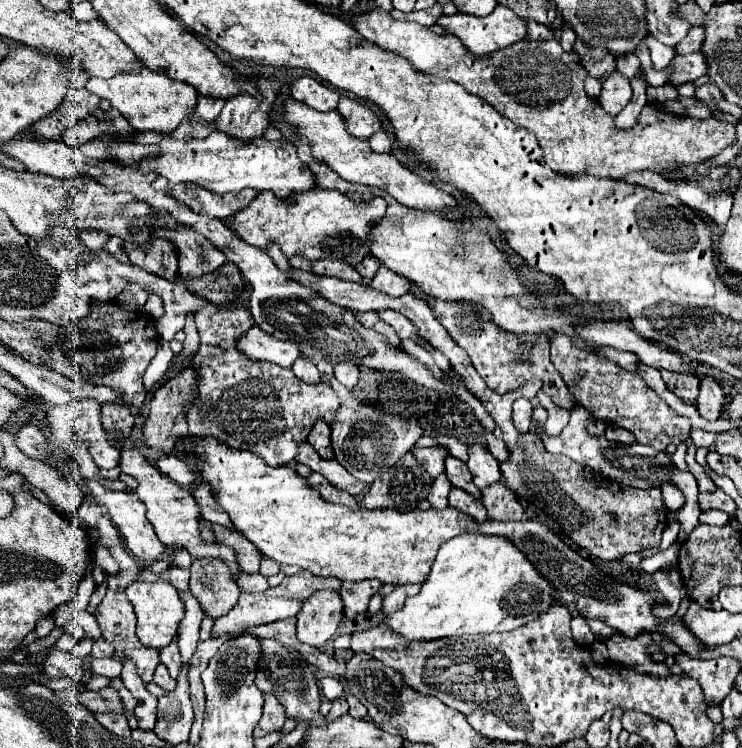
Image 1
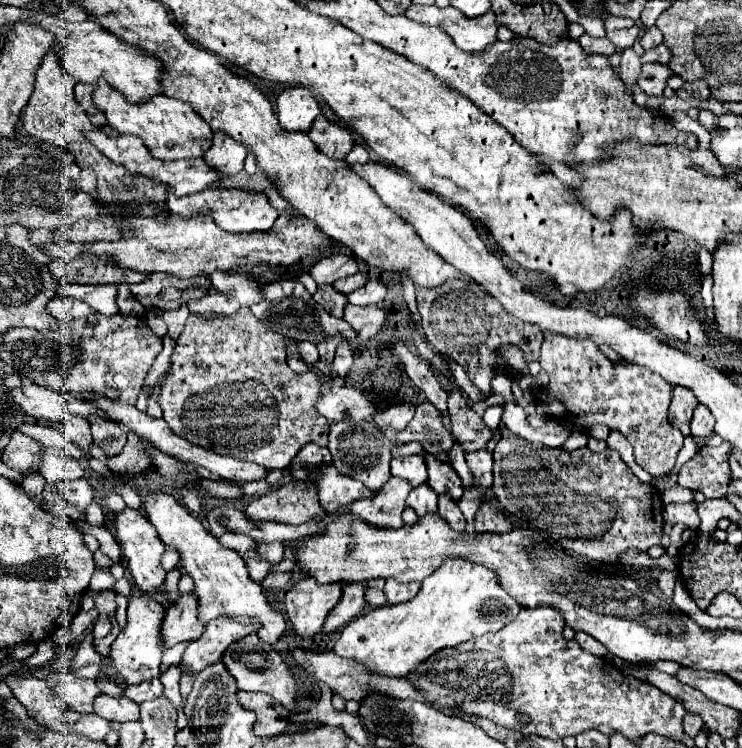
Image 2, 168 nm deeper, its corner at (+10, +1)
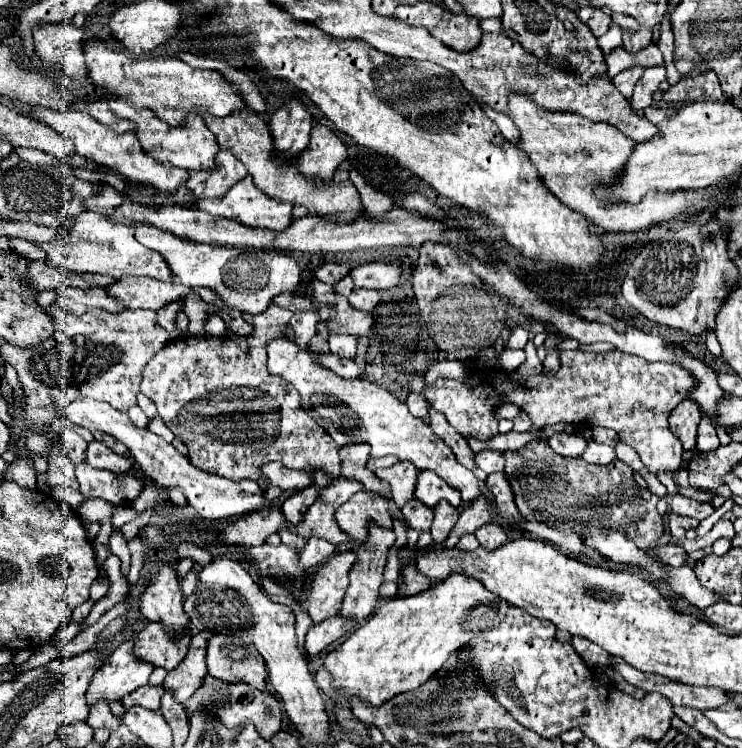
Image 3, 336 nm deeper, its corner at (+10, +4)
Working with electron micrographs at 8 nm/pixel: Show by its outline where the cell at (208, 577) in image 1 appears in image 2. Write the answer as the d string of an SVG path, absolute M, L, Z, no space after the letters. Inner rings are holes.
M194 592L182 594L174 604L166 608L166 618L162 624L162 636L166 648L184 640L196 640L200 638L200 634L204 634L206 624L198 620L198 612L200 604L196 604Z

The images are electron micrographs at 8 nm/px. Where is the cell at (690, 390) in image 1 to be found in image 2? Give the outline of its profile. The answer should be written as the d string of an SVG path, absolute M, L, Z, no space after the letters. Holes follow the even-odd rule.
M674 386L672 404L668 408L668 420L684 436L690 434L690 418L692 418L696 404L698 404L698 400L696 400L696 396L692 396L692 392L688 392L688 388Z

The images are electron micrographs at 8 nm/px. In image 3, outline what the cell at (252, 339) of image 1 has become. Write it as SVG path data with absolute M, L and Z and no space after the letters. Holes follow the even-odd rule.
M312 355L320 365L324 365L326 369L332 369L334 373L338 373L344 379L356 379L362 375L360 367L352 361L352 359L340 359L336 355Z

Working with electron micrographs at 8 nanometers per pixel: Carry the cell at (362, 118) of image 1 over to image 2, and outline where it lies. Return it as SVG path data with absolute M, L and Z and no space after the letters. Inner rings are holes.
M322 114L314 120L308 136L318 146L318 150L322 150L326 156L330 156L334 160L346 158L354 146L352 132L346 126L332 122Z

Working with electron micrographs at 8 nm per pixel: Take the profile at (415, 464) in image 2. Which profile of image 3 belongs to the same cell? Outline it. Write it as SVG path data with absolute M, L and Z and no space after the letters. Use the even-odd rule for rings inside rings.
M398 461L388 469L376 469L376 477L390 485L390 501L402 509L414 497L414 485L418 471L408 461Z

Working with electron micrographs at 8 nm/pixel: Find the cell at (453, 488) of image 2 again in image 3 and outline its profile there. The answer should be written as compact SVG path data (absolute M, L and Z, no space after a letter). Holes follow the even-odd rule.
M422 471L418 475L414 497L418 501L424 501L426 507L436 507L436 503L442 499L450 501L454 507L460 507L460 503L462 503L460 493L456 489L452 489L448 483L444 483L440 477L436 477L436 473L432 473L432 471Z

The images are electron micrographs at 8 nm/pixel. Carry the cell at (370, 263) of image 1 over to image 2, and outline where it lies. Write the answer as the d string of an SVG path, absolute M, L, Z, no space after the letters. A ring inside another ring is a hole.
M346 254L324 258L310 268L310 276L316 280L316 284L332 284L338 278L346 278L356 272L360 272L358 262Z

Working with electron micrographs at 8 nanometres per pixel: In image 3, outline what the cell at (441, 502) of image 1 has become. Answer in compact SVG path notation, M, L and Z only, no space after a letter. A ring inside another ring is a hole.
M408 501L408 505L402 507L402 515L404 519L408 521L408 525L412 529L416 529L418 533L420 531L430 531L430 525L432 525L432 517L434 517L434 511L430 507L426 507L424 503L420 501Z

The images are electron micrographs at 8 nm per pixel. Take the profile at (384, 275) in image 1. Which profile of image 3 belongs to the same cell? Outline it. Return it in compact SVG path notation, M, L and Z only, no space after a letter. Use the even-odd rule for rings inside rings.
M354 289L348 297L348 301L354 309L366 311L366 313L370 313L378 305L378 299L380 299L380 293L374 289Z

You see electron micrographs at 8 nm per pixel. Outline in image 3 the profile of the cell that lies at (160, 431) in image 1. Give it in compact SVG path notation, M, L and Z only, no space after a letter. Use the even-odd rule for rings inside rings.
M92 441L88 443L86 449L86 463L90 467L98 467L98 469L108 469L108 471L118 471L118 473L126 473L132 469L132 461L128 457L120 457L114 451L110 451L104 443L100 441Z

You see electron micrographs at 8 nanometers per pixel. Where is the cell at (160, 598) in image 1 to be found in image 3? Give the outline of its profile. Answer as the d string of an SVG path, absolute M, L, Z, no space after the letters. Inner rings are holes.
M132 639L124 641L96 671L86 693L88 707L96 705L96 701L122 701L124 695L148 683L154 667L138 661L132 653L132 645Z

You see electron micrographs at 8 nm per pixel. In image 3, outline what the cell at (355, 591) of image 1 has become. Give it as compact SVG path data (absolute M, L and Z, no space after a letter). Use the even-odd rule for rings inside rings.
M328 617L326 621L314 625L308 633L306 633L306 651L310 657L320 655L324 649L328 649L332 643L336 643L338 639L350 635L356 629L356 621L352 619L344 619L344 617Z

